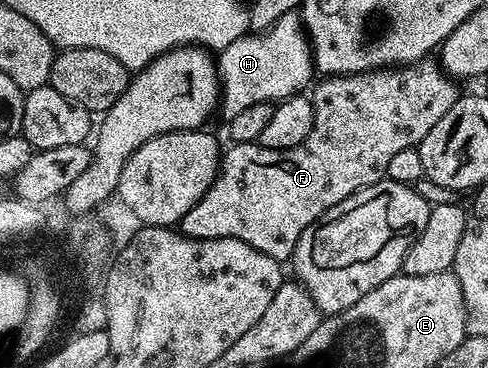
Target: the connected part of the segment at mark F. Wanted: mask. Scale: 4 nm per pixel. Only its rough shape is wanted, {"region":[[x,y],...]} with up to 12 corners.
{"region":[[431,56],[320,77],[313,132],[237,142],[177,223],[290,259],[461,97]]}

